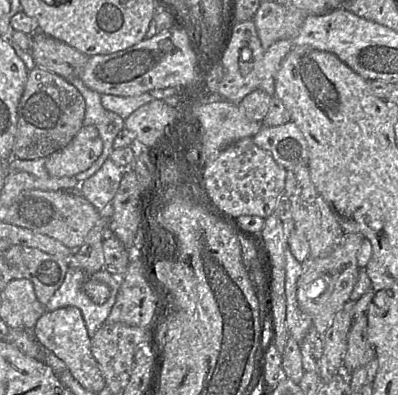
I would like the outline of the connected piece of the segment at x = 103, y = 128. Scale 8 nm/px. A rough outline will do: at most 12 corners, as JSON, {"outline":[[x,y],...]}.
{"outline":[[80,78],[66,80],[85,100],[83,126],[97,128],[104,163],[114,149],[124,119],[106,110],[101,94]]}

